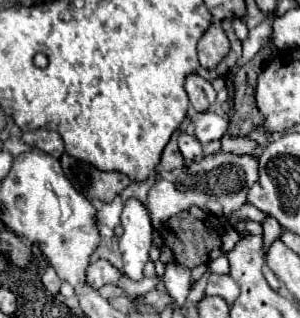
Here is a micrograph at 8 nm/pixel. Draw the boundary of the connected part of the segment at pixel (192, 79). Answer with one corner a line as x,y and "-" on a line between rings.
191,73
185,79
185,91
187,91
189,101
195,107
195,111
207,111
211,107
211,103
215,101
215,89
211,87
211,83
207,79
203,79
197,73

